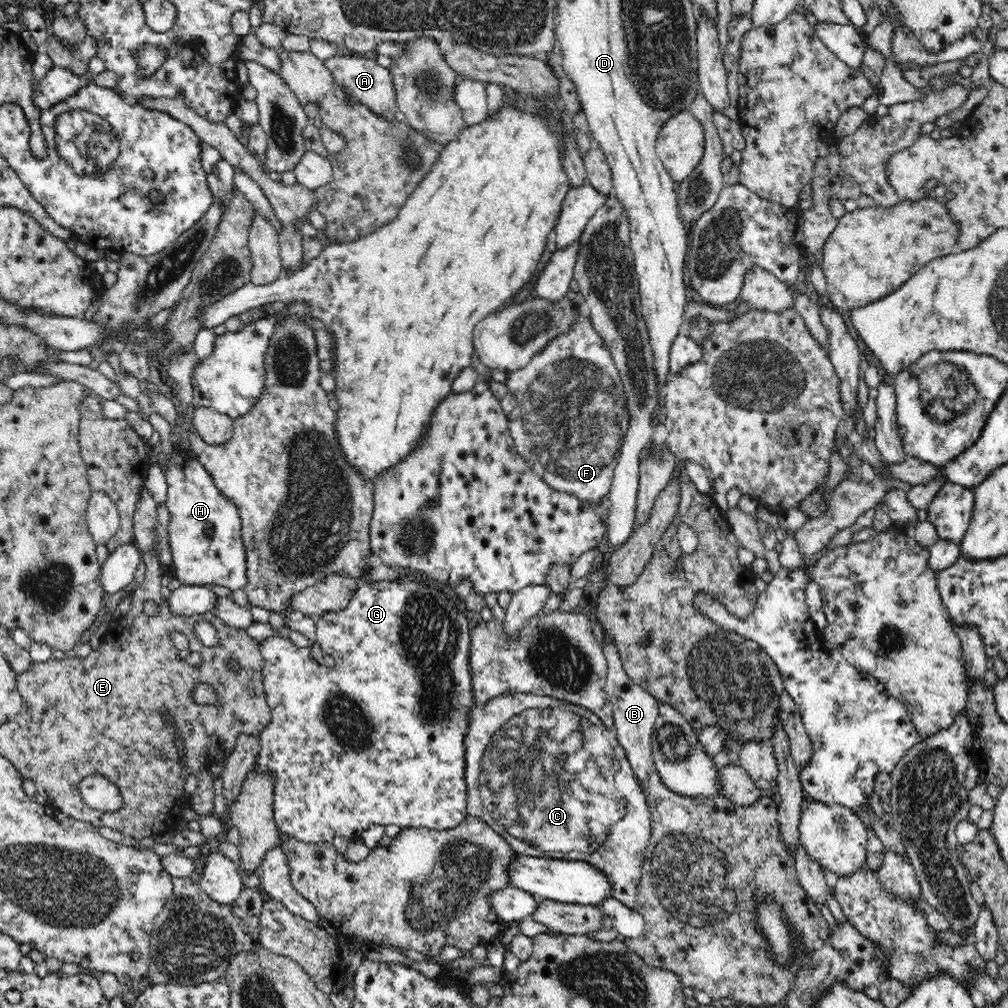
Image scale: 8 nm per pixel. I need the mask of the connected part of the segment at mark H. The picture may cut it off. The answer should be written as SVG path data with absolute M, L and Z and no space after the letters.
M175 452L168 462L165 476L168 484L166 507L170 513L168 533L170 533L170 549L172 549L174 571L176 571L174 577L172 569L167 568L167 577L172 575L182 585L216 584L229 588L231 591L246 587L248 583L246 554L241 539L240 515L234 502L220 493L206 467L193 455Z

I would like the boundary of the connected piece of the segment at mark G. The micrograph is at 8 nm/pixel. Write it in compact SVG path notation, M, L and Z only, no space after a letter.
M406 574L400 580L392 582L374 582L374 584L361 583L354 591L348 607L342 611L331 611L317 618L317 640L322 650L334 657L335 664L332 668L321 665L310 653L308 648L296 646L289 638L284 638L276 633L274 637L262 640L260 650L264 657L264 668L262 670L262 681L264 684L267 703L271 710L271 721L268 726L258 734L260 752L256 756L256 762L252 773L260 775L272 775L274 777L274 819L278 831L280 831L280 842L272 846L265 854L261 865L257 868L260 873L262 885L260 891L266 898L281 902L290 912L321 926L324 918L318 914L313 902L302 896L291 884L290 867L287 865L288 857L283 852L281 844L289 838L298 839L304 843L322 844L332 842L335 836L344 836L349 839L360 837L369 826L396 824L401 829L420 828L436 830L448 830L458 826L467 818L467 790L464 779L464 734L468 730L466 716L470 708L476 704L472 697L472 680L468 666L468 654L471 644L471 623L458 613L450 598L439 588L418 584Z

